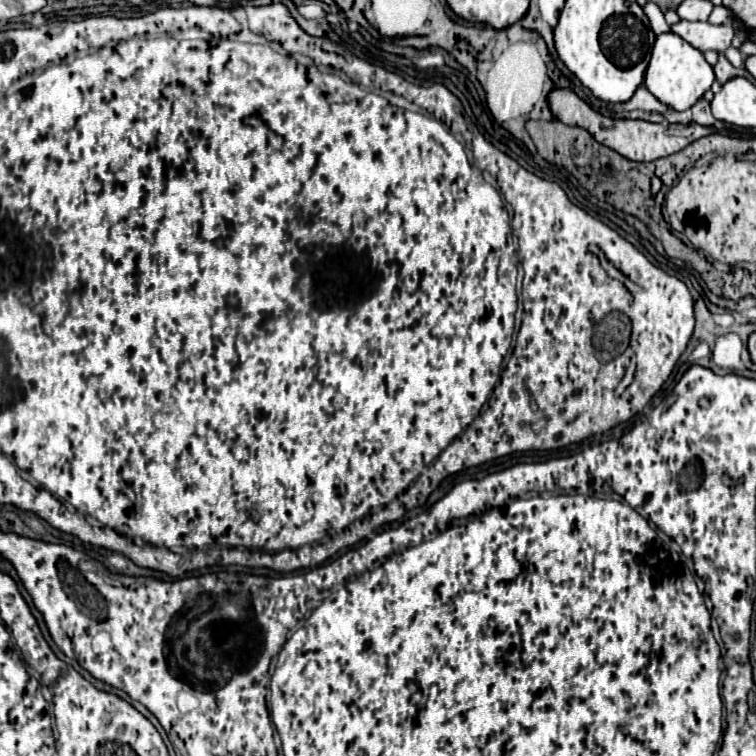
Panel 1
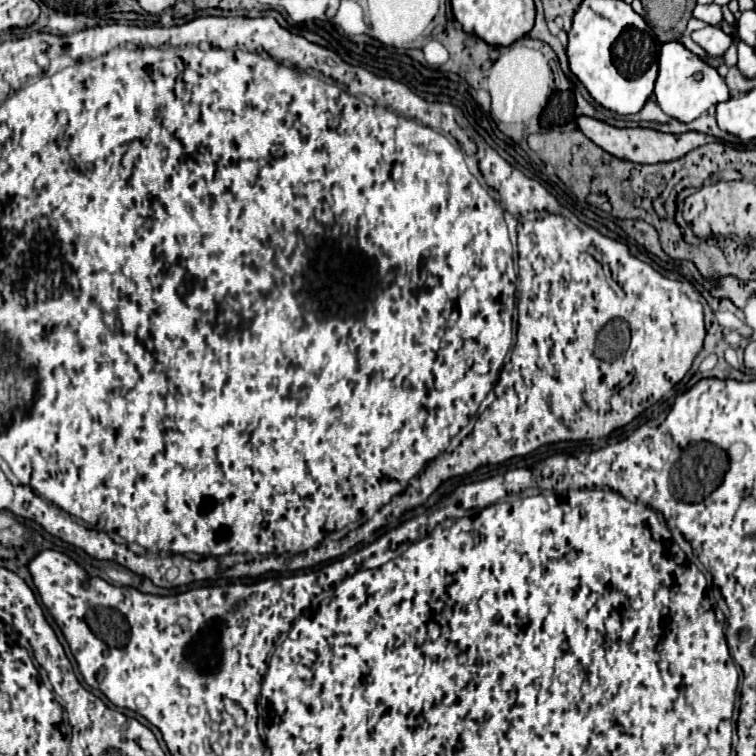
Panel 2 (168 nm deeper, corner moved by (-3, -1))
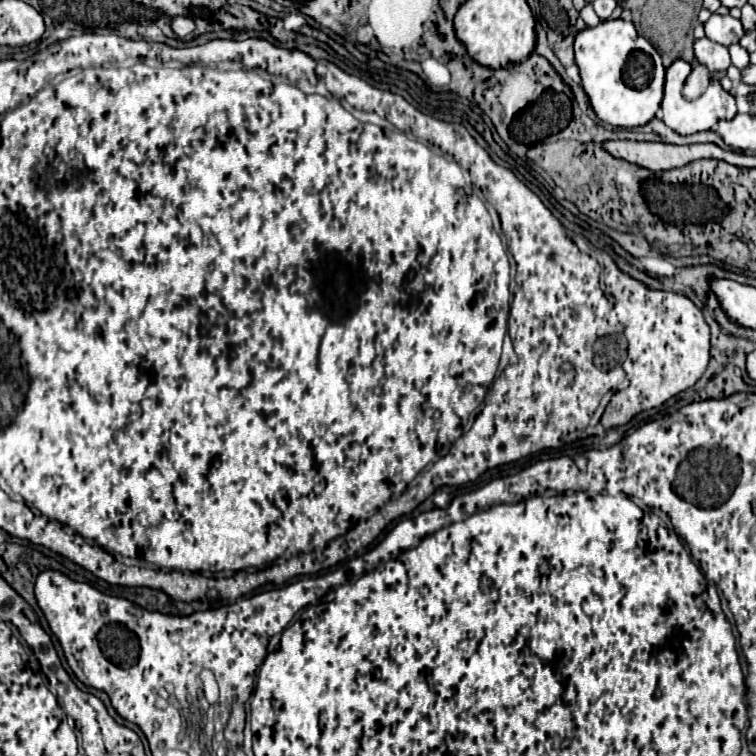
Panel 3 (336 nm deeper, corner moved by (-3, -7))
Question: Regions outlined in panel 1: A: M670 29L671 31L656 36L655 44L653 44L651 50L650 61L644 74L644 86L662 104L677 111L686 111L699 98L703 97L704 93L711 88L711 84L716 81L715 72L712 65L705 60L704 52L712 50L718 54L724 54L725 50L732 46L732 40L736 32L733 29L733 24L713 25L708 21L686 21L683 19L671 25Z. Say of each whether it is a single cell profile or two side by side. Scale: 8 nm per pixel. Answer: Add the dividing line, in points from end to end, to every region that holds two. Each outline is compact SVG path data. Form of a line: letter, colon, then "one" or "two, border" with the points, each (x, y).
A: two, border (670, 31), (678, 34), (703, 52)

